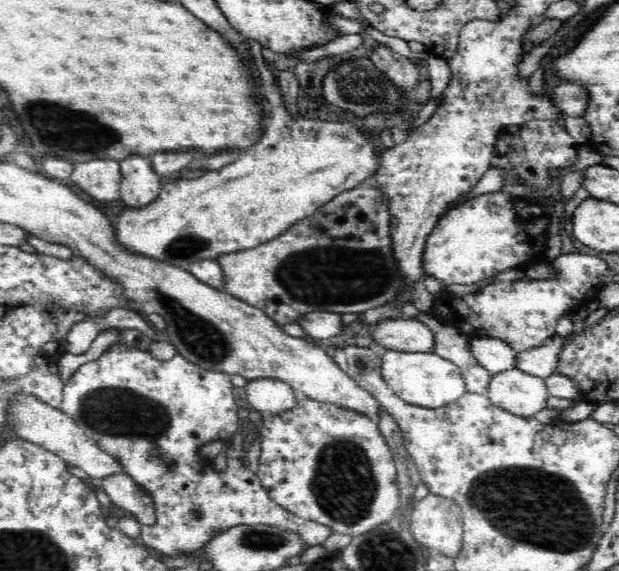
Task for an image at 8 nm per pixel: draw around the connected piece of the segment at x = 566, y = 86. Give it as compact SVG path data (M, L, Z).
M563 82L551 91L551 102L566 116L583 116L590 96L579 83Z

